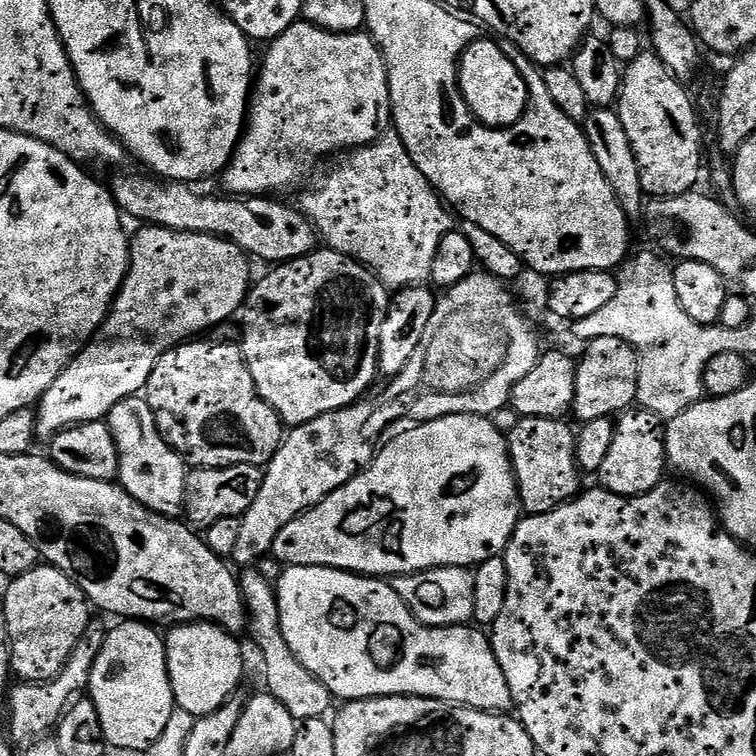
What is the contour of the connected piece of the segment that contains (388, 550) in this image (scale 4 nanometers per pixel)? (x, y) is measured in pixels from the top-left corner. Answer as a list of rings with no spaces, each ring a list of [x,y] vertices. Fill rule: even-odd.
[[[454,414],[431,420],[396,436],[373,460],[371,468],[365,468],[360,475],[344,488],[334,490],[315,508],[303,512],[290,526],[286,526],[275,539],[271,555],[281,560],[281,565],[297,568],[298,566],[322,566],[337,568],[343,572],[354,572],[357,576],[373,578],[391,578],[393,576],[412,576],[416,572],[429,572],[431,568],[467,568],[475,569],[477,564],[501,555],[507,548],[510,538],[516,532],[516,526],[522,519],[520,507],[520,491],[516,485],[516,470],[512,466],[512,454],[508,451],[505,433],[496,429],[495,423],[487,416],[471,416],[470,414]]]

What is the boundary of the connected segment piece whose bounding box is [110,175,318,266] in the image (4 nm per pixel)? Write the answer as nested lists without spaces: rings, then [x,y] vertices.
[[[116,176],[110,183],[110,191],[116,205],[125,217],[144,220],[145,225],[158,228],[169,228],[175,232],[197,232],[207,236],[217,236],[223,240],[231,240],[237,244],[249,257],[257,256],[265,260],[268,266],[285,264],[303,256],[309,256],[318,248],[318,233],[316,225],[304,215],[297,207],[287,208],[279,204],[276,198],[223,198],[215,200],[212,196],[199,196],[189,185],[179,182],[165,182],[160,178],[148,176]]]

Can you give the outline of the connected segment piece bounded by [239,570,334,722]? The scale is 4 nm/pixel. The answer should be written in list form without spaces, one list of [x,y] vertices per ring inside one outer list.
[[[256,570],[245,571],[248,573],[239,577],[240,592],[244,595],[244,607],[248,609],[249,627],[252,631],[254,630],[252,640],[256,643],[257,650],[264,655],[264,664],[268,667],[264,672],[264,680],[268,683],[267,695],[278,698],[278,702],[282,702],[282,706],[290,710],[290,714],[297,722],[327,717],[329,715],[327,712],[333,711],[332,691],[318,678],[314,678],[314,674],[310,674],[310,670],[306,670],[302,662],[298,662],[294,650],[290,650],[282,634],[280,611],[273,581],[268,581],[260,572],[252,571]]]

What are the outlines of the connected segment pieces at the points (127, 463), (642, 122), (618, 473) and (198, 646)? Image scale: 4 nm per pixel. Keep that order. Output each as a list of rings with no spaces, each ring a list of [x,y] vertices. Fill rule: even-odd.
[[[131,396],[114,408],[106,418],[120,455],[118,483],[136,501],[160,516],[180,518],[185,515],[190,487],[190,468],[164,440],[154,410],[147,399]]]
[[[651,50],[641,51],[638,58],[629,61],[624,68],[624,84],[620,88],[618,111],[622,127],[634,146],[634,158],[638,158],[638,170],[642,174],[645,197],[669,198],[693,191],[700,180],[700,167],[704,164],[704,132],[700,129],[700,116],[692,105],[692,96],[685,85],[677,80],[663,62]]]
[[[629,410],[615,421],[615,440],[610,448],[610,454],[606,456],[606,462],[602,462],[598,473],[599,483],[609,492],[619,496],[641,496],[650,490],[654,490],[665,479],[664,468],[668,458],[668,450],[664,445],[665,425],[659,416],[643,410]]]
[[[207,622],[177,624],[169,632],[172,633],[167,633],[164,649],[172,683],[171,699],[174,701],[175,707],[186,710],[191,716],[197,718],[214,714],[237,695],[236,687],[239,686],[240,679],[244,676],[244,656],[240,653],[239,642],[236,641],[239,639],[225,628],[219,628],[218,625]]]

